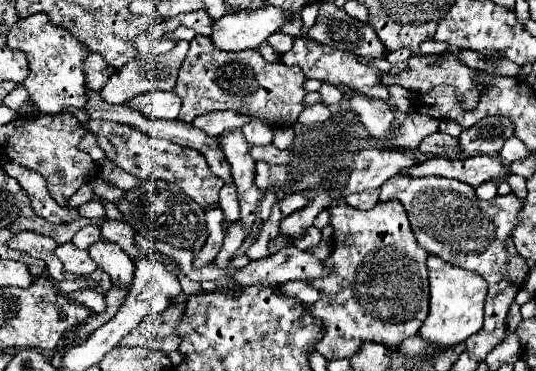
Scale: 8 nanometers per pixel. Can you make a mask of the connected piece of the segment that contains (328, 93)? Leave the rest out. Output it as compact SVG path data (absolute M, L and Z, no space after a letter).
M323 84L319 88L319 96L321 96L321 104L325 104L325 106L337 104L337 102L341 102L345 98L333 84Z

